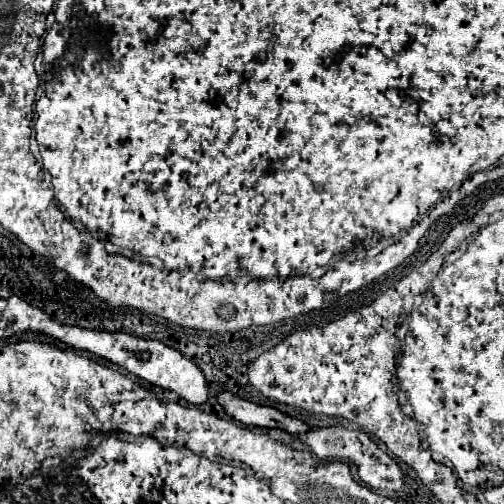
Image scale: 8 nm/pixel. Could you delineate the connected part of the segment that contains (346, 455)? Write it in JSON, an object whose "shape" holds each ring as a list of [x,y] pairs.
{"shape":[[[333,426],[333,428],[313,428],[311,432],[297,436],[299,442],[311,446],[311,452],[319,458],[319,460],[343,460],[343,462],[351,462],[355,466],[359,466],[361,470],[361,480],[375,488],[375,490],[393,490],[393,492],[403,492],[407,488],[407,482],[403,480],[403,472],[401,468],[395,464],[393,458],[389,458],[365,432],[361,430],[351,430],[351,428],[343,428],[343,426]]]}

